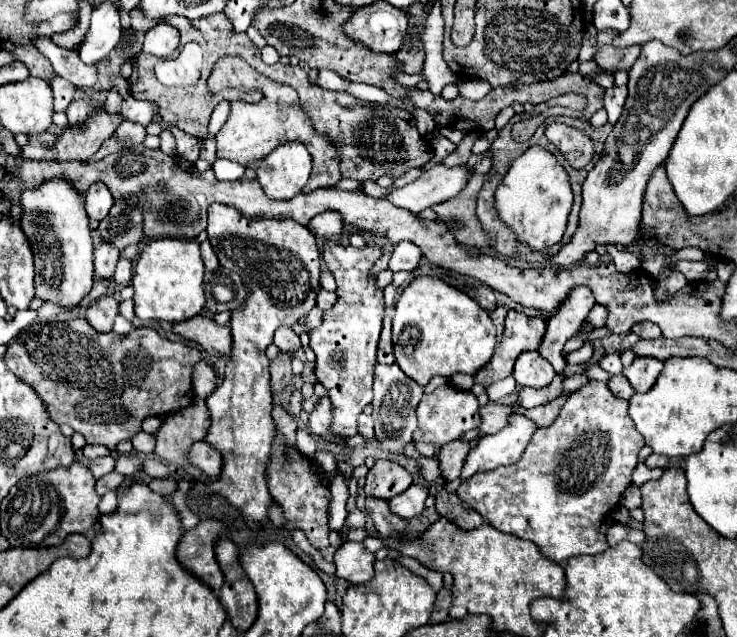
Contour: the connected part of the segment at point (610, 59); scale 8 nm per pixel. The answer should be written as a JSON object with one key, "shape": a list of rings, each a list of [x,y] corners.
{"shape":[[[601,30],[597,34],[597,52],[593,60],[607,72],[617,72],[617,70],[629,70],[635,60],[639,58],[641,46],[631,46],[631,48],[615,48],[611,40],[615,38],[615,30]]]}

